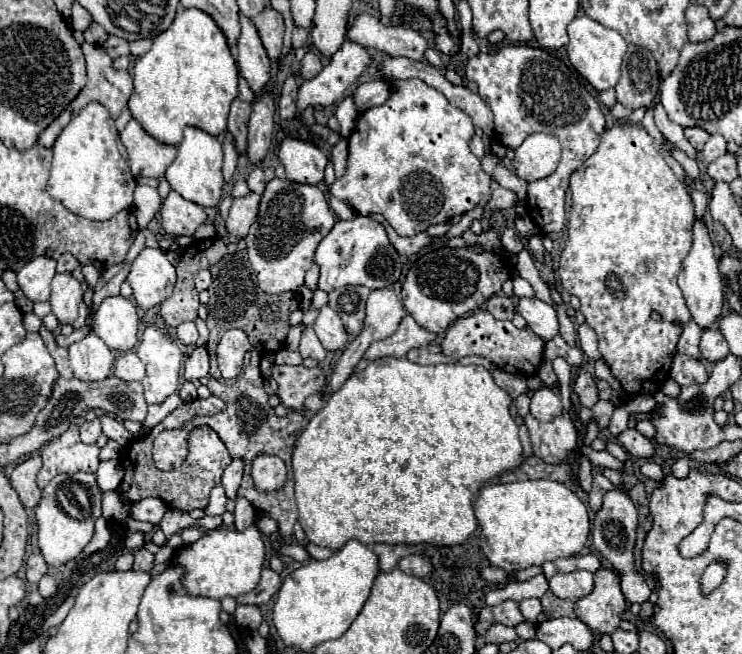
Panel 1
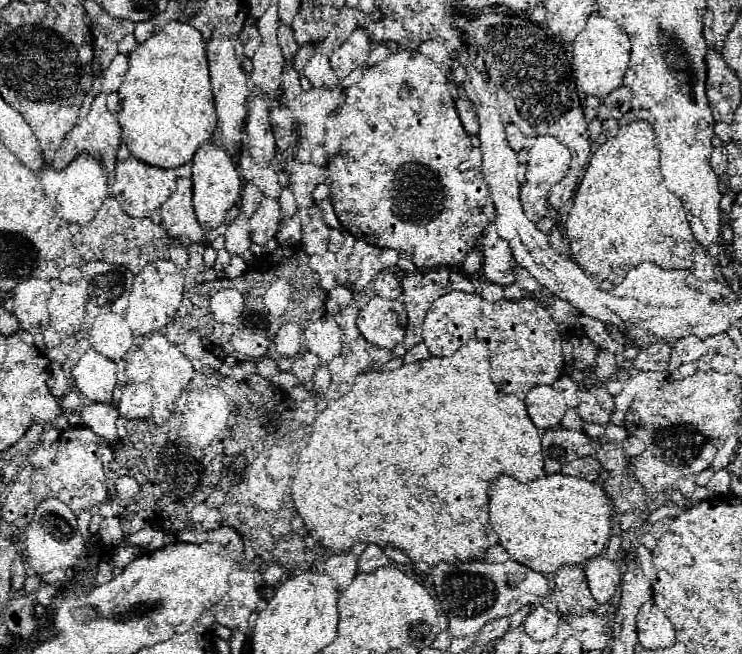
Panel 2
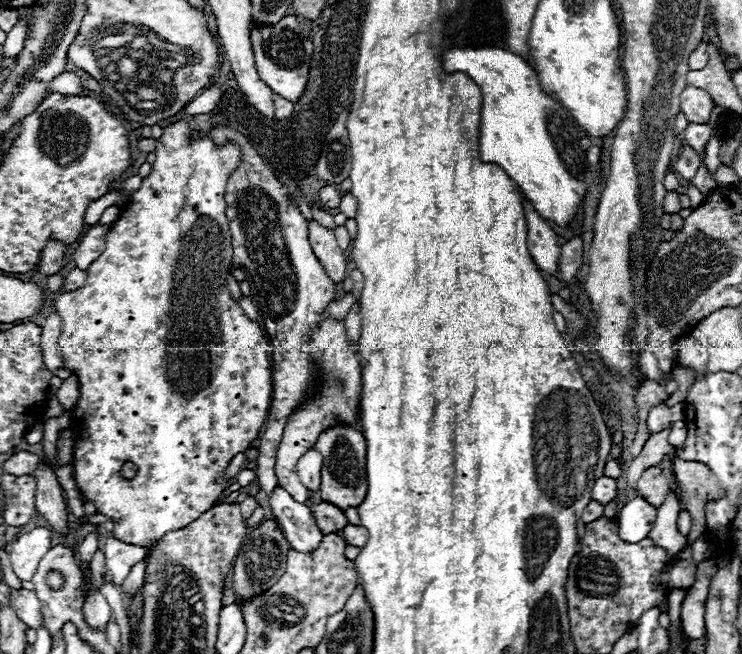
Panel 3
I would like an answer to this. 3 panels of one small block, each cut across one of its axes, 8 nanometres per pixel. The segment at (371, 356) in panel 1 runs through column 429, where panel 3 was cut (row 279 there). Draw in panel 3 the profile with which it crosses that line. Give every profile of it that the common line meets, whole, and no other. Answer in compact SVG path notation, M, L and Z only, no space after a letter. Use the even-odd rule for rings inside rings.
M316 220L308 224L310 230L310 246L316 254L316 258L320 260L320 264L324 266L328 278L332 282L342 282L346 278L346 258L336 242L336 236L332 230L320 226Z

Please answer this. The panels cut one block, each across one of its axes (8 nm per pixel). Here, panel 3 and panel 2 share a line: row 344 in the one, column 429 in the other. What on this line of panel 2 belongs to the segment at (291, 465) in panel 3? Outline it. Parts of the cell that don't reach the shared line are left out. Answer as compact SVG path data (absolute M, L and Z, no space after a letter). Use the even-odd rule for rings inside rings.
M446 292L428 310L422 324L422 338L432 356L452 356L462 342L482 340L492 362L490 378L498 390L524 398L536 384L554 384L566 362L560 354L558 324L538 298L486 302L480 294Z

